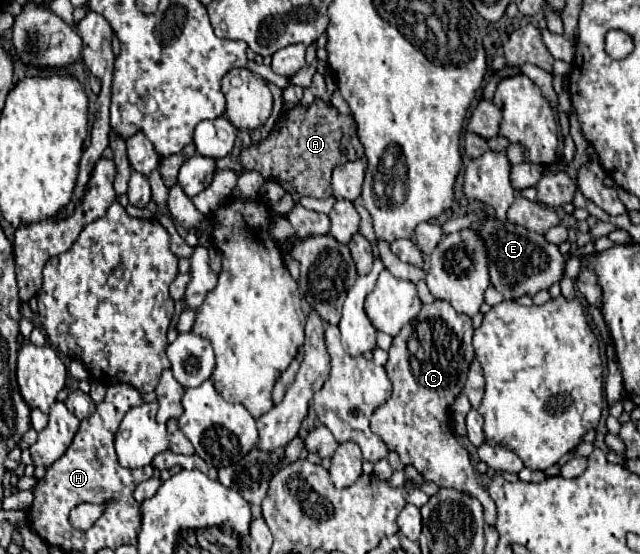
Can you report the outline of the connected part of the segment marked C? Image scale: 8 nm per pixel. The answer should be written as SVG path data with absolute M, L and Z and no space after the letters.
M443 300L423 304L417 318L403 326L393 338L389 360L385 364L387 376L393 384L393 394L385 404L375 408L371 430L389 450L399 454L403 466L413 466L425 480L431 480L441 488L455 488L475 496L483 506L486 524L493 526L495 502L479 486L469 454L459 444L449 424L449 408L461 394L471 360L475 360L471 338L473 326L469 316L457 314L455 308Z

